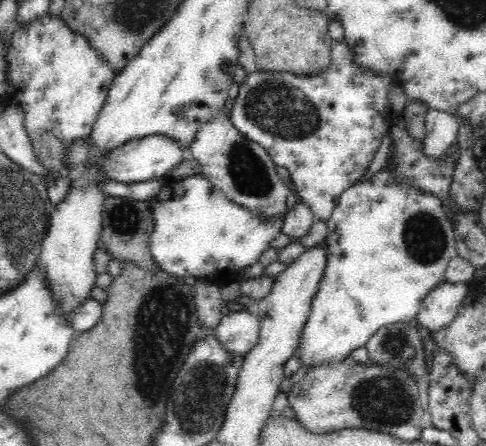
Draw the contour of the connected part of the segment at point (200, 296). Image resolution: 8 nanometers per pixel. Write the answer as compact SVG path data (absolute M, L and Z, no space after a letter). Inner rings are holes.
M197 279L198 284L194 286L194 300L196 303L196 312L201 325L209 326L215 329L224 316L222 314L223 298L219 290L219 282L211 282L206 279Z

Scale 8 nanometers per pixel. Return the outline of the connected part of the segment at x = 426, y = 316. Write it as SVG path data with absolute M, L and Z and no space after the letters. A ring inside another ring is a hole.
M448 282L440 284L428 297L422 300L415 319L417 324L432 334L446 328L458 314L458 307L470 292L469 284L453 286Z

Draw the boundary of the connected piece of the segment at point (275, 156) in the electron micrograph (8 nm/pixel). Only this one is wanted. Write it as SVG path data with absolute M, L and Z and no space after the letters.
M334 42L332 53L333 59L331 60L330 68L326 72L320 73L318 76L301 77L289 72L264 72L262 70L249 74L245 82L239 88L239 95L236 102L233 104L230 117L232 125L234 125L234 128L236 128L236 131L238 131L240 135L244 135L246 139L260 145L260 147L269 154L269 158L273 161L275 167L284 167L290 172L294 193L300 196L302 203L310 207L315 221L323 221L324 223L327 223L332 217L336 206L334 200L344 194L348 188L361 183L361 180L363 180L363 177L370 169L370 165L373 163L376 153L378 153L380 149L382 140L384 140L384 137L390 136L390 127L392 126L394 117L397 116L389 109L389 90L392 84L395 84L390 76L374 75L372 71L364 71L364 69L356 67L352 56L346 53L342 46L338 47L336 42Z

